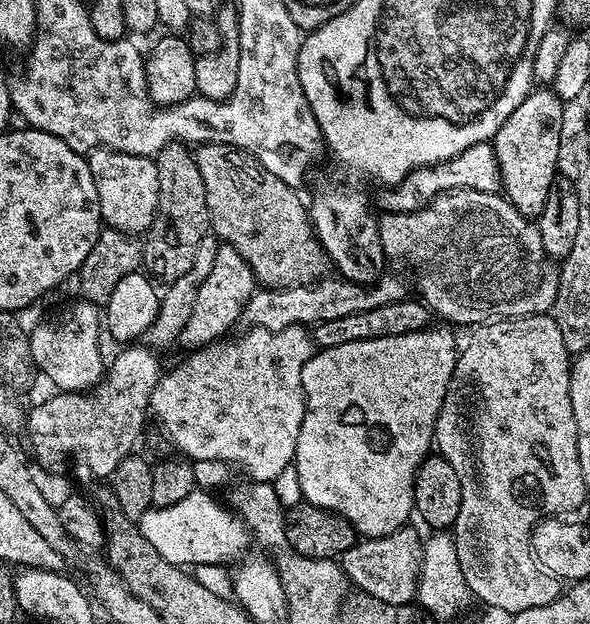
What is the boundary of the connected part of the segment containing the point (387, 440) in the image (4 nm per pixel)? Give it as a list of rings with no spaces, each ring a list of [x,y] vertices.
[[[445,325],[438,326],[435,330],[431,328],[423,328],[421,330],[409,330],[404,336],[388,336],[387,338],[377,338],[376,340],[356,340],[355,342],[349,342],[348,344],[336,344],[335,346],[327,346],[319,349],[308,360],[308,364],[304,364],[304,372],[302,373],[302,387],[304,388],[304,396],[306,397],[306,411],[304,412],[304,420],[300,424],[300,436],[296,436],[296,452],[294,453],[293,468],[296,472],[296,476],[300,476],[300,488],[302,489],[302,497],[307,502],[311,502],[313,506],[319,506],[325,510],[330,510],[333,514],[339,514],[348,519],[353,524],[355,531],[363,539],[367,538],[383,538],[388,536],[392,532],[396,532],[401,526],[407,525],[411,521],[412,515],[415,513],[414,509],[414,473],[420,468],[420,464],[431,453],[432,443],[434,442],[434,429],[436,428],[436,420],[438,419],[438,413],[440,408],[444,404],[444,392],[448,392],[448,384],[450,383],[450,377],[454,371],[454,359],[456,357],[456,346],[454,350],[454,334]]]

